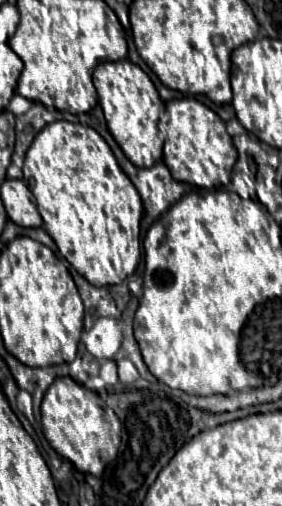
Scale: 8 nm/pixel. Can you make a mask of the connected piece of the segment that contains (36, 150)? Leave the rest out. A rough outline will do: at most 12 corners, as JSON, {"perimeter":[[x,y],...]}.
{"perimeter":[[44,126],[22,170],[94,286],[140,260],[142,202],[96,130]]}

